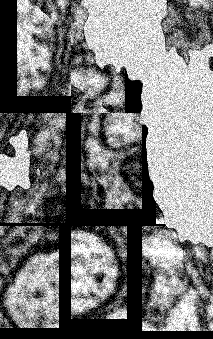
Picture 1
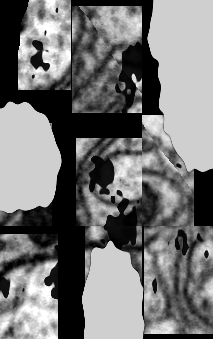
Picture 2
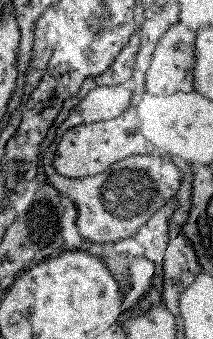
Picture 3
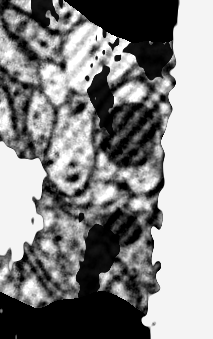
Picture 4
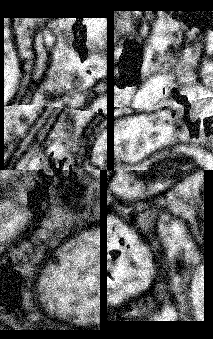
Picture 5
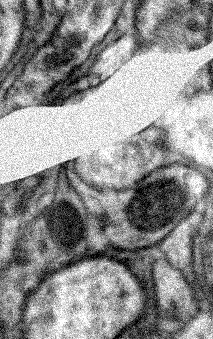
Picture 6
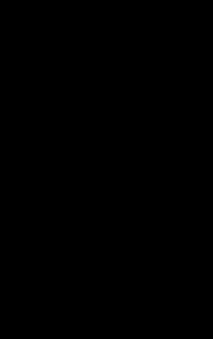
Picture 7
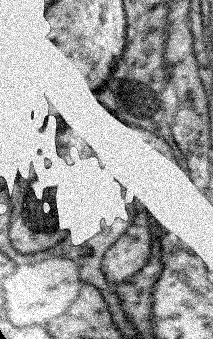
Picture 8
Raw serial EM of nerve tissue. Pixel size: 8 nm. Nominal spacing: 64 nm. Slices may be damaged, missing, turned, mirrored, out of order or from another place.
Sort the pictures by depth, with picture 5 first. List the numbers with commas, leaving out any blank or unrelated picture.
5, 4, 6, 3, 2, 8, 1

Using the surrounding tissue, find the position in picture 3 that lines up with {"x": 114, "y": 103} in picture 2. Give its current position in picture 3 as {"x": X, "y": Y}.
{"x": 67, "y": 98}

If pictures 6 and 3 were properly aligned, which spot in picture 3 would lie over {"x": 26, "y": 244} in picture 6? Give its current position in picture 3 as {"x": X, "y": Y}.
{"x": 7, "y": 247}

